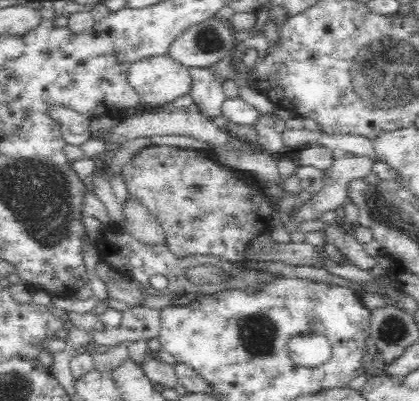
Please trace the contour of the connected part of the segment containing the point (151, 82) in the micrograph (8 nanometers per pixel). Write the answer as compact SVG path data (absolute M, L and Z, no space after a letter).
M166 54L134 62L128 81L143 106L163 106L191 92L190 70Z

